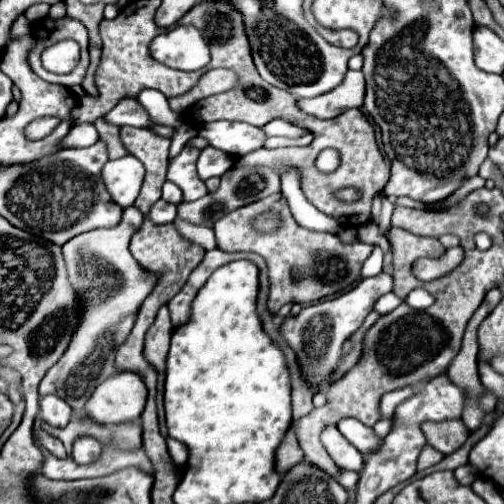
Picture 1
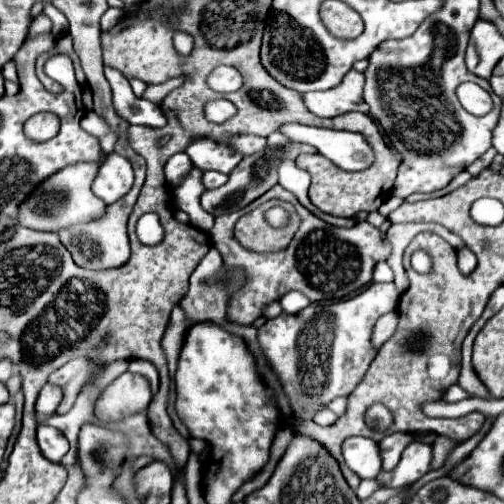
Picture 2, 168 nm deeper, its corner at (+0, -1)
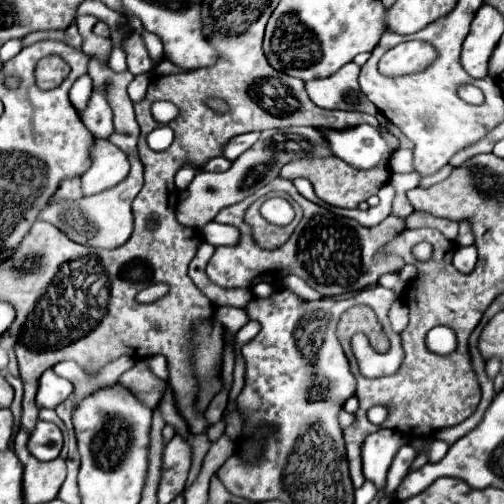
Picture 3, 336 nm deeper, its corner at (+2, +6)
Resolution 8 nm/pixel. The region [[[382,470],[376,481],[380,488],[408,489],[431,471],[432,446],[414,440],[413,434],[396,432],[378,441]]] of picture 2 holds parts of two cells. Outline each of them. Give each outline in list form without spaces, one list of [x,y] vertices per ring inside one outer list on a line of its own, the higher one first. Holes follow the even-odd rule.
[[[396,432],[383,436],[378,441],[382,470],[389,471],[399,463],[402,451],[414,440],[413,434]]]
[[[413,440],[402,451],[399,463],[392,470],[381,470],[376,478],[380,488],[408,489],[408,486],[431,471],[432,446]]]

